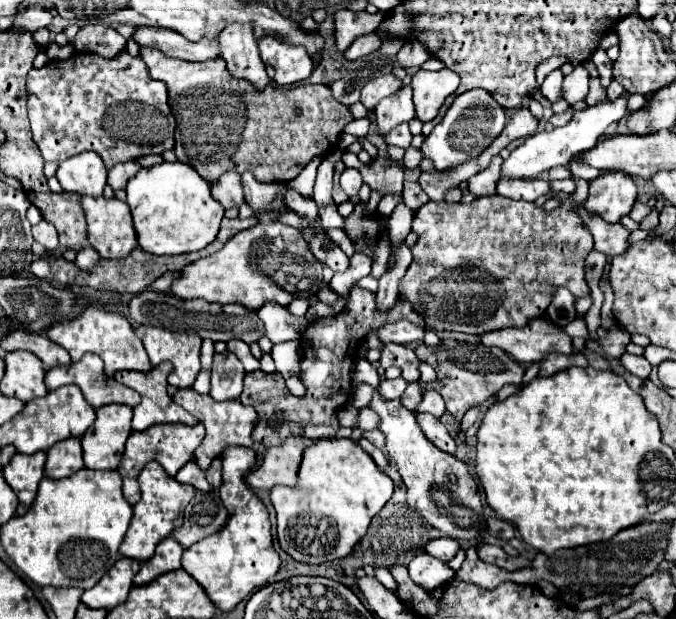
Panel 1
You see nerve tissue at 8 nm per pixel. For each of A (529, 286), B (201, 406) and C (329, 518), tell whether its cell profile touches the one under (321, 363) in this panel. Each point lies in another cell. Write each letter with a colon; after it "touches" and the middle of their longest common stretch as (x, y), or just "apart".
A: touches (414, 310)
B: touches (256, 415)
C: touches (326, 438)

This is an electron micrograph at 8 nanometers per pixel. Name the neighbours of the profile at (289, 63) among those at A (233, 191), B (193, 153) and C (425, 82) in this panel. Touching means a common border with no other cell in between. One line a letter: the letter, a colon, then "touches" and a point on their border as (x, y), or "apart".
A: apart
B: touches (277, 84)
C: apart

